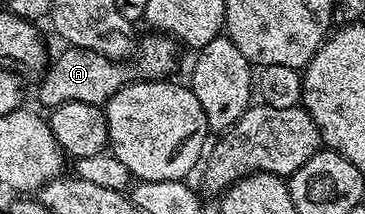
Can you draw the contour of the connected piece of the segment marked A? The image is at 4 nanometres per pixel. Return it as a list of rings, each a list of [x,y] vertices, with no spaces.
[[[149,34],[142,36],[140,47],[136,52],[135,64],[121,60],[109,60],[104,54],[93,53],[92,50],[63,47],[58,57],[49,61],[48,67],[41,73],[42,81],[38,84],[38,100],[53,110],[64,102],[88,102],[89,104],[105,105],[106,101],[119,92],[125,84],[133,84],[140,80],[164,80],[171,74],[174,63],[178,60],[179,45],[165,34]]]

